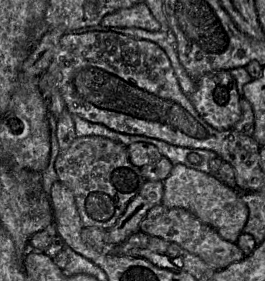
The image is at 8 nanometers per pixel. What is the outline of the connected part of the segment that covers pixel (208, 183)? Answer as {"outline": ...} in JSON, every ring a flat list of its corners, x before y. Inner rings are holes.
{"outline":[[183,164,173,166,163,185,162,205,185,209,212,227,224,240,237,242,249,214,247,205,240,198,239,190,226,186,211,174,188,168]]}

